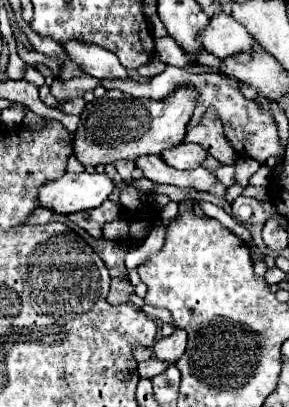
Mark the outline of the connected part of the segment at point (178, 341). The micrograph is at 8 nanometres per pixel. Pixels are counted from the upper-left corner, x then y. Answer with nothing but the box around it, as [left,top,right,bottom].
[154,329,186,363]

